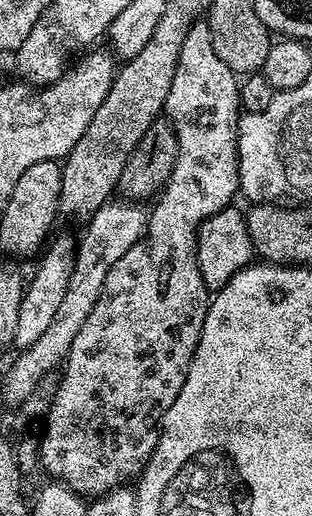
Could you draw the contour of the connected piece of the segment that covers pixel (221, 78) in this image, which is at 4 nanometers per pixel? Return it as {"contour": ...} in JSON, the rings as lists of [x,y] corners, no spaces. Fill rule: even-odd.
{"contour":[[[201,19],[196,22],[194,27],[190,27],[190,35],[186,35],[185,42],[182,43],[182,52],[178,55],[178,71],[174,71],[174,83],[170,83],[170,95],[166,95],[166,103],[164,104],[164,113],[169,121],[171,121],[174,131],[176,132],[176,138],[178,139],[178,155],[176,156],[176,162],[174,163],[174,171],[170,175],[170,179],[165,183],[162,192],[159,194],[156,206],[151,206],[150,216],[148,218],[147,230],[140,242],[140,244],[130,247],[130,251],[126,251],[126,255],[122,255],[122,259],[118,259],[118,263],[114,263],[114,267],[110,267],[110,275],[106,275],[106,283],[102,283],[102,291],[98,295],[98,303],[94,303],[94,311],[90,311],[90,315],[86,319],[86,323],[78,331],[78,335],[74,339],[74,343],[70,347],[68,356],[62,366],[62,372],[59,374],[60,386],[56,389],[56,394],[51,395],[50,404],[47,406],[46,416],[44,421],[44,434],[38,438],[38,461],[46,472],[49,473],[49,478],[55,479],[57,482],[70,486],[73,491],[80,494],[85,499],[95,499],[104,496],[105,493],[109,493],[112,489],[119,489],[129,484],[128,480],[139,478],[144,469],[148,465],[148,460],[152,457],[154,447],[158,443],[160,438],[160,427],[163,422],[166,411],[170,411],[170,407],[174,403],[174,399],[178,399],[178,391],[182,391],[182,383],[186,383],[186,375],[188,374],[188,368],[190,363],[194,359],[194,351],[198,347],[198,339],[202,335],[202,327],[204,326],[204,320],[206,319],[206,311],[208,310],[208,302],[210,300],[210,291],[206,287],[206,283],[202,279],[202,271],[198,267],[198,259],[196,258],[196,233],[200,229],[200,225],[206,220],[210,219],[210,215],[214,215],[218,211],[229,208],[233,204],[232,196],[237,196],[240,193],[240,172],[238,171],[238,143],[236,142],[236,136],[238,135],[238,123],[240,122],[240,114],[242,112],[240,102],[240,84],[237,74],[233,73],[230,67],[226,67],[226,63],[222,63],[222,59],[218,59],[218,51],[214,51],[214,35],[210,35],[210,27],[207,20]]]}

